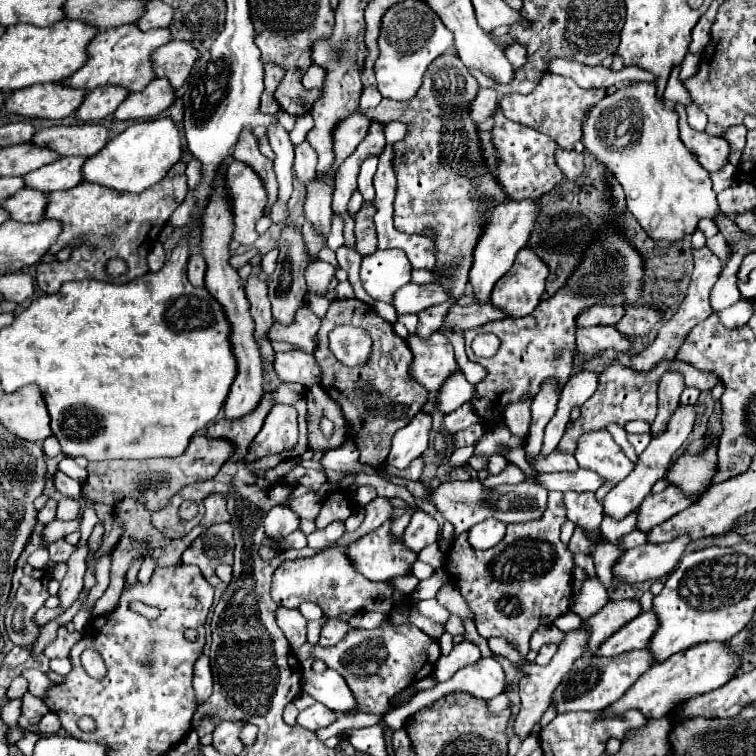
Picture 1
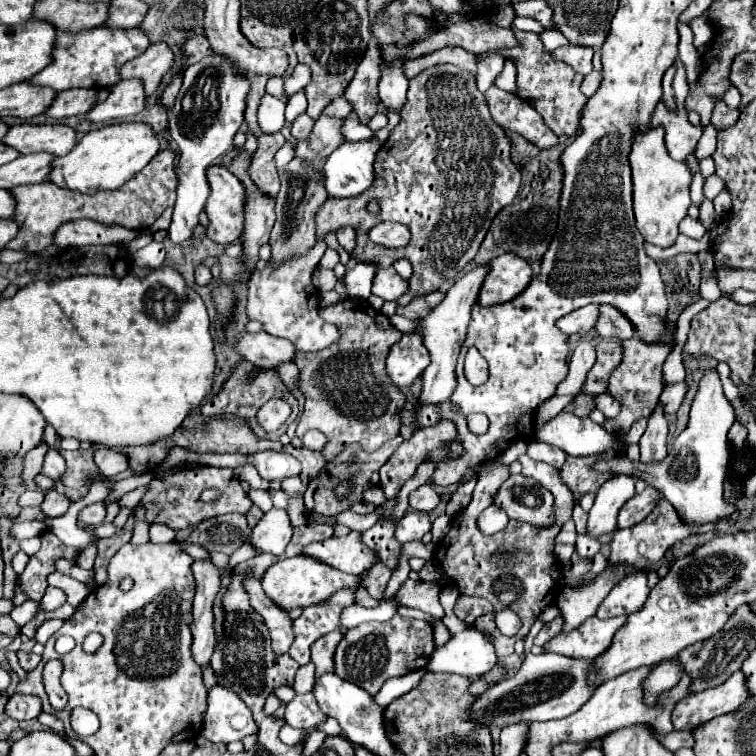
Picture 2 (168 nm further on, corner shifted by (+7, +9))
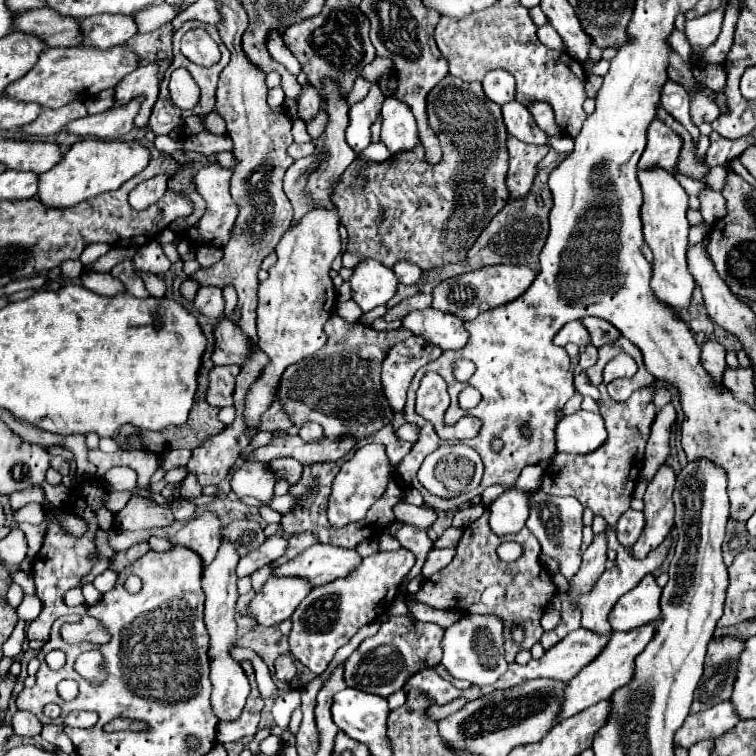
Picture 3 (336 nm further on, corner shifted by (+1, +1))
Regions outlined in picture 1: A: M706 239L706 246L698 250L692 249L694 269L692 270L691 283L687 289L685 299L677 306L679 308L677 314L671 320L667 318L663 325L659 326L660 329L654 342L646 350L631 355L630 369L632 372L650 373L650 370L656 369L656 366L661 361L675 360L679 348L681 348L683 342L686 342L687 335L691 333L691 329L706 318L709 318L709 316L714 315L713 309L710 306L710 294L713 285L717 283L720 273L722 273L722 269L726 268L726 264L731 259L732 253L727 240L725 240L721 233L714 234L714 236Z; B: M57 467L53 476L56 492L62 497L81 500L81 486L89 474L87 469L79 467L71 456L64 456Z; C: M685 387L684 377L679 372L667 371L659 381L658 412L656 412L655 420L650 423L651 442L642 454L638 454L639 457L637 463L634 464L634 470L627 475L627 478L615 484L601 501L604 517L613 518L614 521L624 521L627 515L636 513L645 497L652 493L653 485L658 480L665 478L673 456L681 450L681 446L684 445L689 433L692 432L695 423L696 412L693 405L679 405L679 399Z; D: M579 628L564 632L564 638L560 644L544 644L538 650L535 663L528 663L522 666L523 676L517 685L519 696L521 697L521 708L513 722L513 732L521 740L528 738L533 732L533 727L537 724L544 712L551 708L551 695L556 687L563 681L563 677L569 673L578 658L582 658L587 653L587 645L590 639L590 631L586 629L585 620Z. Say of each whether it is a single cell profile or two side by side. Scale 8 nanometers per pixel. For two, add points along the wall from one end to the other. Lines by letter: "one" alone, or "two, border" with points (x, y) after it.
A: two, border (705, 246), (718, 257), (722, 268)
B: two, border (57, 469), (70, 476), (82, 482)
C: two, border (680, 405), (672, 413), (664, 431), (652, 438)
D: two, border (558, 645), (552, 657), (545, 665), (535, 663)

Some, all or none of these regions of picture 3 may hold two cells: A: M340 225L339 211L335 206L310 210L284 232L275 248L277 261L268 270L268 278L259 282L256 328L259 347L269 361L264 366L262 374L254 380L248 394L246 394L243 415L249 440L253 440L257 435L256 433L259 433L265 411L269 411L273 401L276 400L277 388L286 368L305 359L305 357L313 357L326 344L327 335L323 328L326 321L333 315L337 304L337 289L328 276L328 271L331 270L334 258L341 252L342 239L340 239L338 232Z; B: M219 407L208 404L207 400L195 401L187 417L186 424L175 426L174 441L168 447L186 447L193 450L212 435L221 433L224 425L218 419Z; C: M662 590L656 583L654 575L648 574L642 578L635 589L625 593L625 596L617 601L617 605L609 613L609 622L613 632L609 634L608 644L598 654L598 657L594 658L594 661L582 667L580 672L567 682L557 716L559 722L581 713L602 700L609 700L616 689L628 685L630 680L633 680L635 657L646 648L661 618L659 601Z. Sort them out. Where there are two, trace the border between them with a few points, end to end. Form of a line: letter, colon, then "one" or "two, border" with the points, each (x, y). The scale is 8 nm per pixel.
A: one
B: one
C: two, border (657, 622), (648, 622), (626, 631), (613, 632)

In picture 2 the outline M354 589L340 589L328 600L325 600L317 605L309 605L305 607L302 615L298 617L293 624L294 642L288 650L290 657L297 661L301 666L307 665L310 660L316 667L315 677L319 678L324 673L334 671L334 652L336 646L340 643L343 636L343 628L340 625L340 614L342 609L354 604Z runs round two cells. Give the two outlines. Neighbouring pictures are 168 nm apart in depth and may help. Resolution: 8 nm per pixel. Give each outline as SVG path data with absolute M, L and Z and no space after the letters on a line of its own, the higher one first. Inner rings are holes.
M340 589L328 600L317 605L305 607L302 615L293 624L294 642L288 650L290 657L301 666L311 660L311 645L327 633L341 628L340 614L342 609L354 604L354 589Z
M337 628L311 645L311 661L316 667L316 678L334 671L334 652L342 640L343 632L343 628Z

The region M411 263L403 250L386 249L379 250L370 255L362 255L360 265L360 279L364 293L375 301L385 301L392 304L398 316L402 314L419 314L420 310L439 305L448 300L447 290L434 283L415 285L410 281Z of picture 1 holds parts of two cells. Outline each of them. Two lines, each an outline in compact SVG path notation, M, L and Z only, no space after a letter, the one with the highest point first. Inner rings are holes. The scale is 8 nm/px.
M379 250L362 255L360 279L364 293L375 301L392 302L392 294L410 281L411 263L403 250Z
M409 281L392 294L392 304L398 316L419 314L420 310L439 305L448 300L447 290L434 283L415 285Z

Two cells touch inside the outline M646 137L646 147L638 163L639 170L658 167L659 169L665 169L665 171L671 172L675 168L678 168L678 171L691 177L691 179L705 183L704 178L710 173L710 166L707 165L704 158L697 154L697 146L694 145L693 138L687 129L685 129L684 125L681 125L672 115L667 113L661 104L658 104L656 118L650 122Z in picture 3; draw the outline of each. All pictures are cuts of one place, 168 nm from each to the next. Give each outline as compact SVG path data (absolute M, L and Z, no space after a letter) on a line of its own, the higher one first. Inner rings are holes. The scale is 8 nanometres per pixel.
M658 104L658 108L656 109L656 118L666 123L666 125L668 125L670 129L673 129L674 133L682 139L682 150L676 165L678 171L691 177L691 179L695 181L705 183L704 178L710 173L711 168L707 165L704 158L697 154L697 146L694 145L694 141L692 141L693 138L687 129L685 129L684 125L681 125L672 115L667 113L661 104Z
M655 118L646 133L647 143L639 160L639 170L665 169L674 171L682 150L682 139L666 123Z

